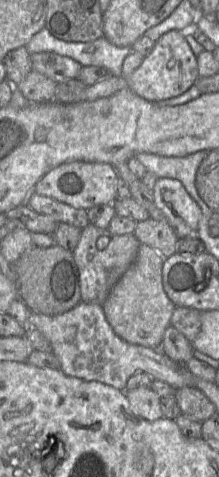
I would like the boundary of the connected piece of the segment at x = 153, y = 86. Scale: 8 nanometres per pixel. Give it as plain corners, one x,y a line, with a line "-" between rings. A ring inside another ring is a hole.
171,30
155,42
152,51
143,58
141,65
129,77
108,76
96,82
87,87
86,100
94,101
110,97
124,88
129,88
147,101
158,102
183,94
195,83
198,77
197,57
184,34
181,31

